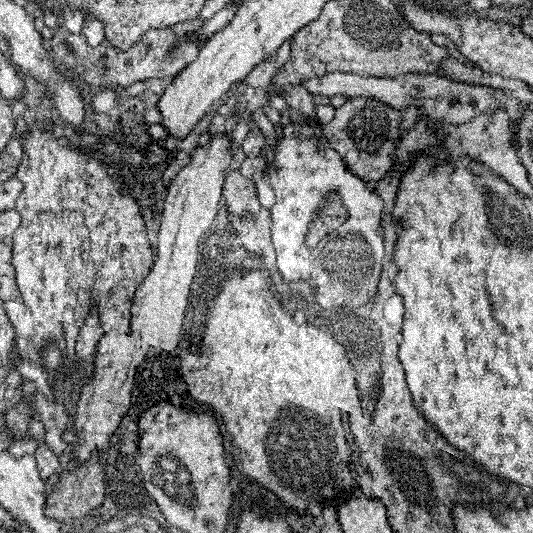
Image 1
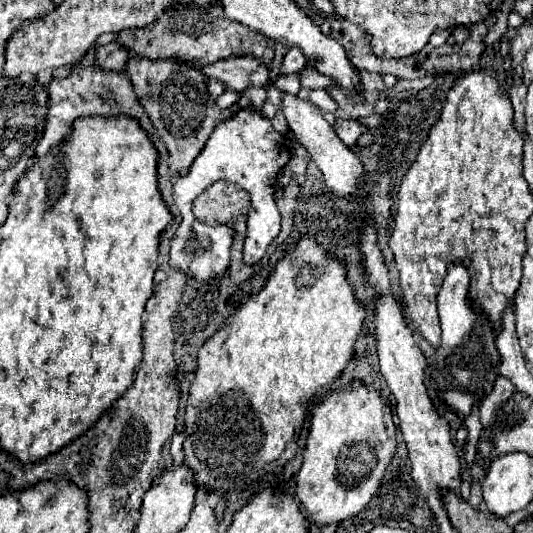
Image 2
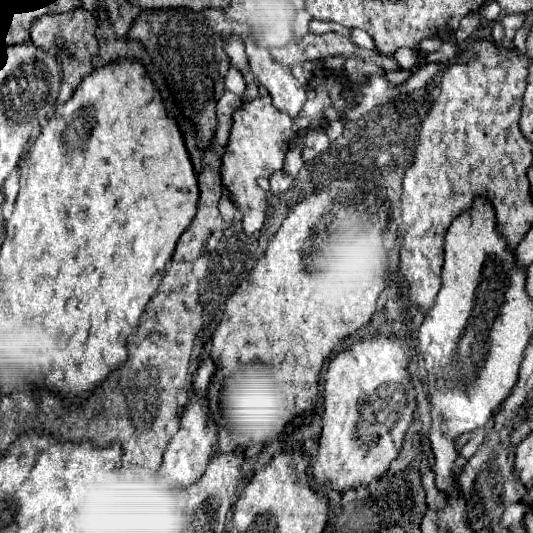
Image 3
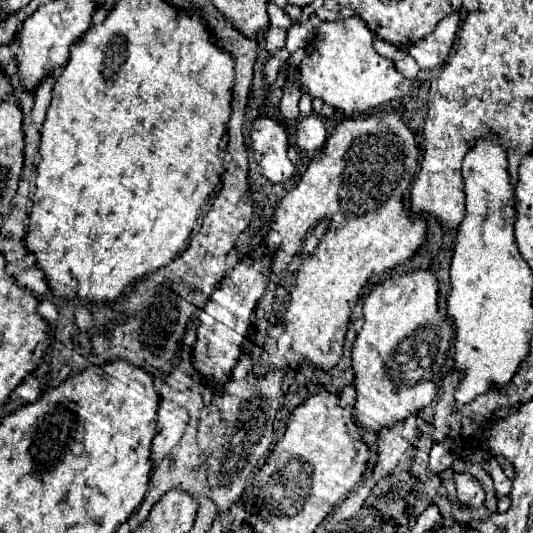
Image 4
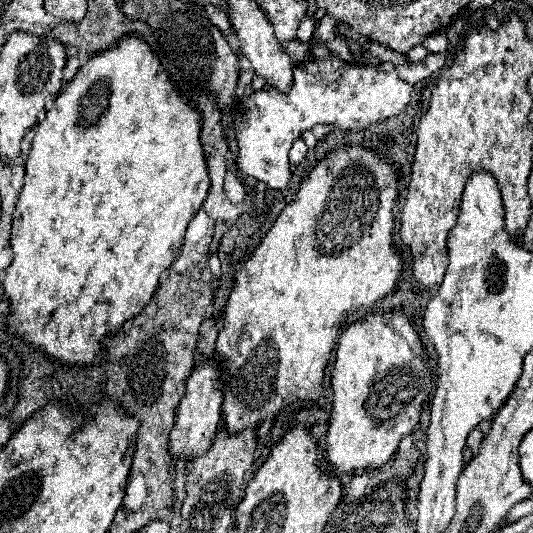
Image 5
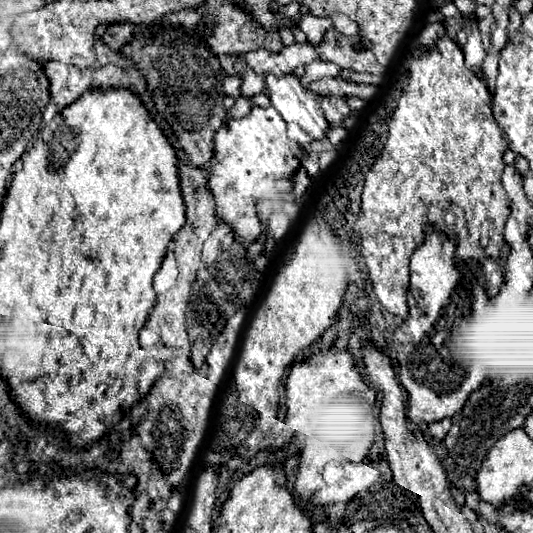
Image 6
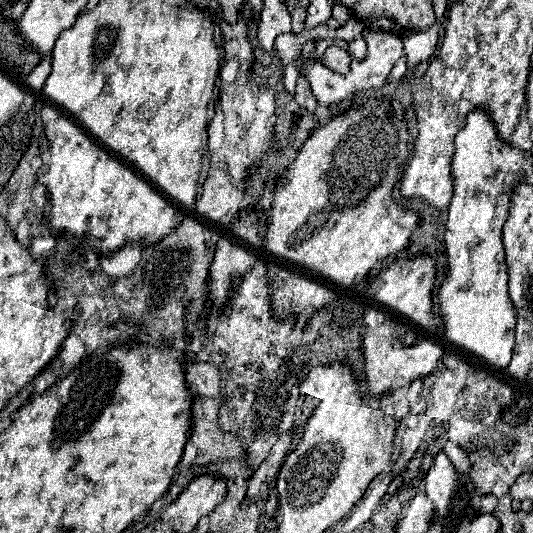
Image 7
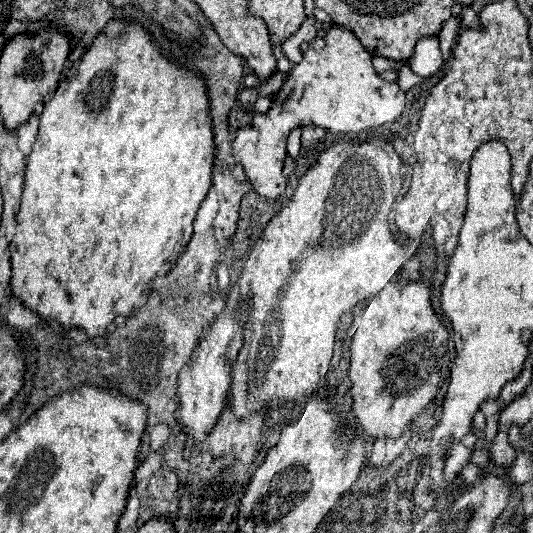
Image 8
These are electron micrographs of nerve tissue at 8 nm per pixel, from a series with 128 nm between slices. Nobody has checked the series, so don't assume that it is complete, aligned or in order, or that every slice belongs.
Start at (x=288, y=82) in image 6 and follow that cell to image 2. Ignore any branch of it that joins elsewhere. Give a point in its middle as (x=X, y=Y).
(x=342, y=172)

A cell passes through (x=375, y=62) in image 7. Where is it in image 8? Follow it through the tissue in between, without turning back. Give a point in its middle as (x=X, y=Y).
(x=336, y=86)

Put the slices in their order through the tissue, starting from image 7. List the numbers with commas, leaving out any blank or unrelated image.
7, 4, 8, 5, 3, 6, 2, 1

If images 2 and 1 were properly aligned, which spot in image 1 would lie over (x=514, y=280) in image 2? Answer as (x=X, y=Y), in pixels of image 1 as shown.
(x=30, y=284)

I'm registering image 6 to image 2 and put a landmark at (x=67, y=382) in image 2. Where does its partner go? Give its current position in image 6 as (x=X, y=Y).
(x=93, y=393)

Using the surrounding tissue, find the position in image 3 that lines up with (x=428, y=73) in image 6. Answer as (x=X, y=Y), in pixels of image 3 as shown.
(x=462, y=87)

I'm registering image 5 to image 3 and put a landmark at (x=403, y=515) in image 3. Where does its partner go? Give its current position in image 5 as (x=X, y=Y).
(x=403, y=515)

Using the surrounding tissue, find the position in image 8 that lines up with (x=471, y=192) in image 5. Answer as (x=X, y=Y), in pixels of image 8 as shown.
(x=477, y=181)

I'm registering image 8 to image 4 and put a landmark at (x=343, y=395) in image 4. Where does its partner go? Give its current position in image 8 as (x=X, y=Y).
(x=349, y=384)

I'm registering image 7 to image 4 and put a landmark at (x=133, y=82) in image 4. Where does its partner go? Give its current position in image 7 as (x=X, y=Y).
(x=113, y=91)

